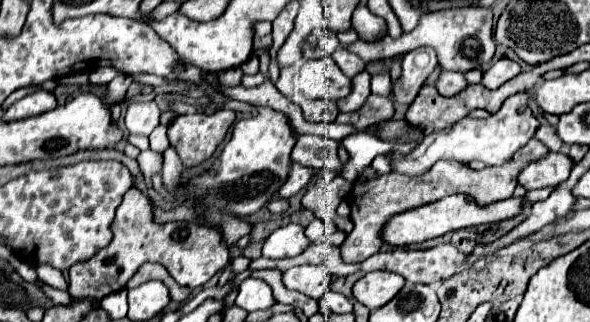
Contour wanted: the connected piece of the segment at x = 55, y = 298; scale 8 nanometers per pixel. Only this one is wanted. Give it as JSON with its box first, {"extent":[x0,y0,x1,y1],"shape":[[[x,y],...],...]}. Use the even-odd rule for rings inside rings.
{"extent":[36,279,72,305],"shape":[[[40,279],[36,282],[36,285],[42,289],[55,305],[69,305],[72,301],[72,297],[68,291],[53,288]]]}

